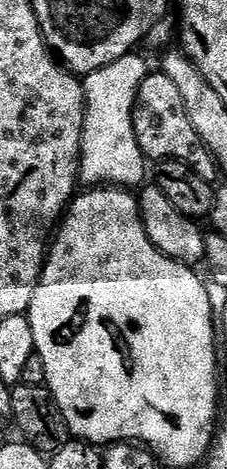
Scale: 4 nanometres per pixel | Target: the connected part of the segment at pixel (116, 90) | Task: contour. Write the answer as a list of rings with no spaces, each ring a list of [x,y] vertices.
[[[131,52],[120,56],[120,60],[112,60],[112,64],[85,75],[82,87],[86,93],[86,115],[78,172],[87,187],[135,188],[134,186],[141,187],[147,181],[148,160],[140,152],[140,144],[136,144],[136,132],[132,124],[138,89],[147,73],[145,60],[138,52]]]

